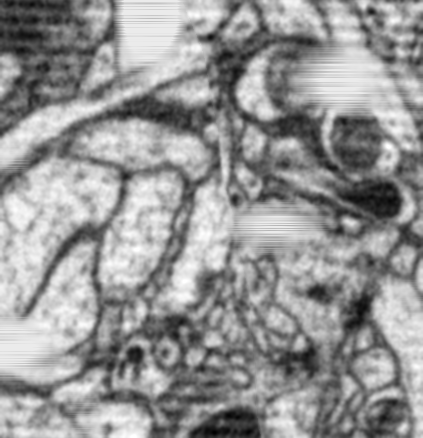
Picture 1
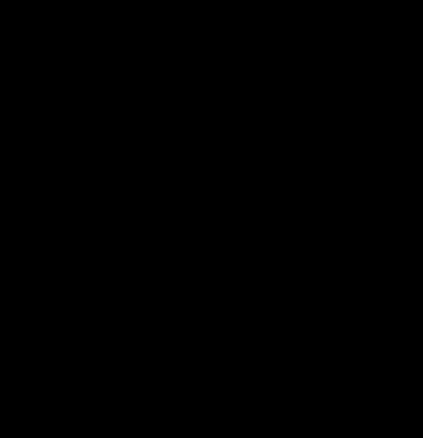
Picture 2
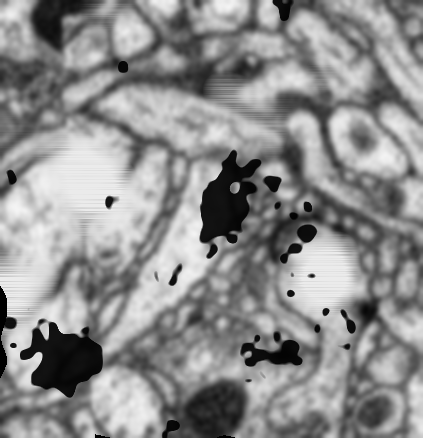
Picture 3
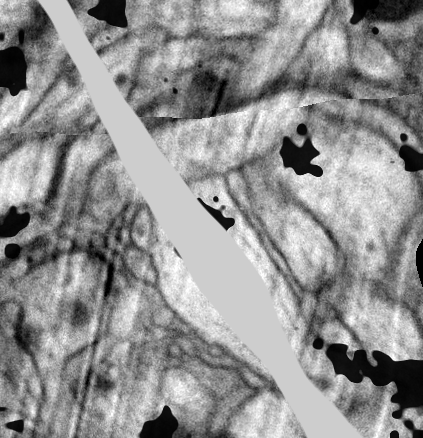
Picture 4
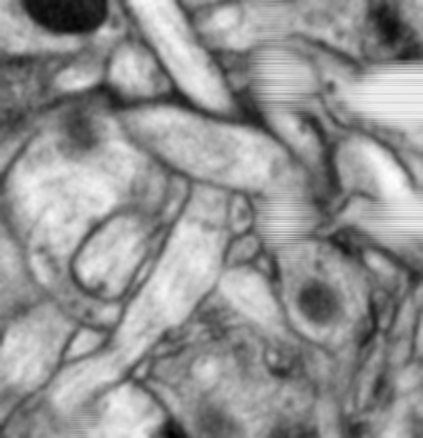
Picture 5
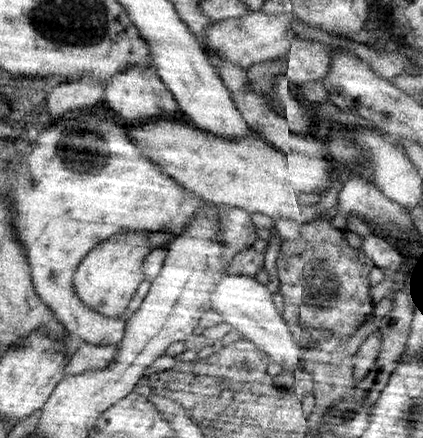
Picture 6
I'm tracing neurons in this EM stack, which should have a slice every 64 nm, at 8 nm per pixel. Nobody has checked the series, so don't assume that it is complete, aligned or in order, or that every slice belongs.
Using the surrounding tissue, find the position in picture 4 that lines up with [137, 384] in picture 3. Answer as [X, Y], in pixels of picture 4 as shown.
[258, 409]

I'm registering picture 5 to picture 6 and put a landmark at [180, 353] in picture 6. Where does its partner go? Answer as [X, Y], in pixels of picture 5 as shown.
[178, 337]

